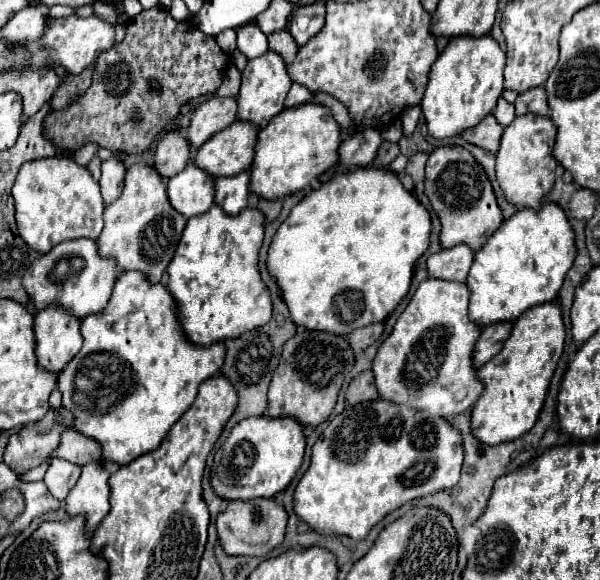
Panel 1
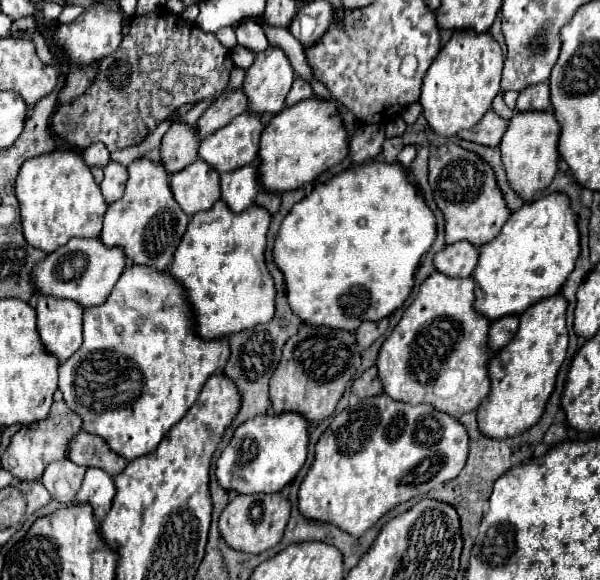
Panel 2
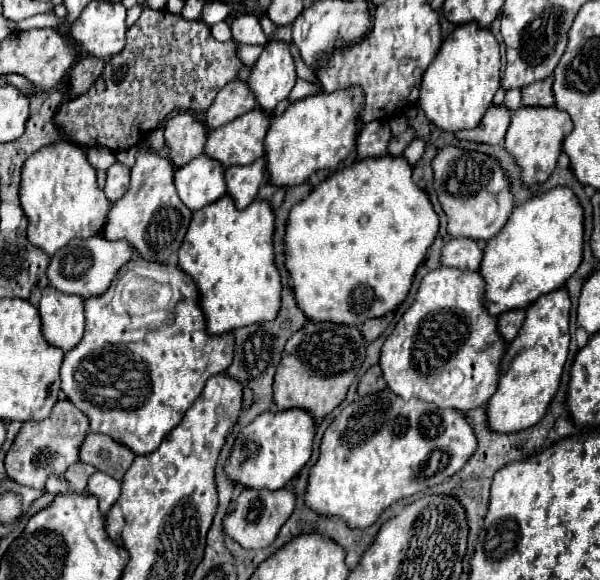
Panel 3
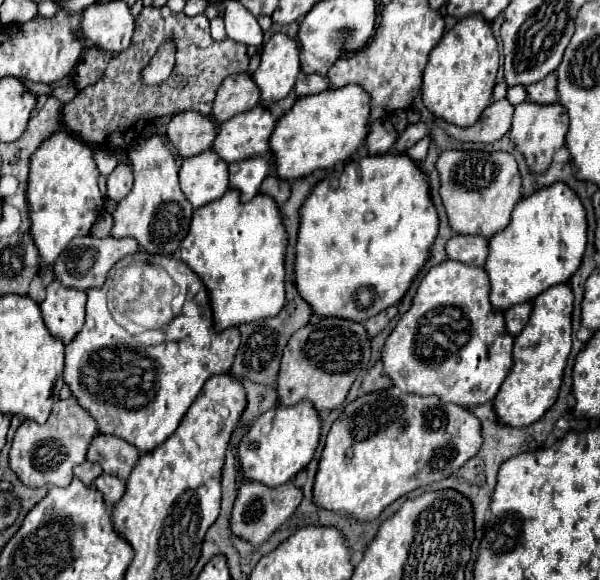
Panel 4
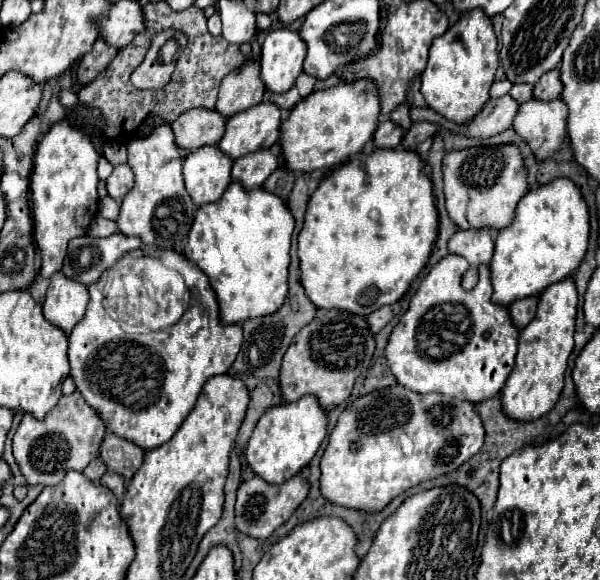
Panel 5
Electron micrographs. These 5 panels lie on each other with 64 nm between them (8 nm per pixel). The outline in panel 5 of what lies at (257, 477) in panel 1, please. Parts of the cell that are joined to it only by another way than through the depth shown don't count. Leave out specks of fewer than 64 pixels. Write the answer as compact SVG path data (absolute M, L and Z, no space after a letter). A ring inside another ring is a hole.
M302 396L292 404L274 406L260 418L250 436L246 448L248 464L266 482L282 484L284 480L292 478L304 466L310 464L326 434L328 434L328 416L324 408L316 406L316 400L312 400L312 396Z

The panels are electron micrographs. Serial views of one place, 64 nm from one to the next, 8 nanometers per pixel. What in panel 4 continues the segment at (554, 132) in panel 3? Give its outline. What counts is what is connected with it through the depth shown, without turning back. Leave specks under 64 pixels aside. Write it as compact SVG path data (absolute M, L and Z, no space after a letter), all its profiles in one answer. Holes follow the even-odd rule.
M526 100L516 106L512 128L510 128L510 138L516 142L520 152L526 156L526 162L532 172L536 174L544 172L550 166L554 152L566 140L566 132L568 132L568 112L560 102L542 106L542 104L532 104L530 100Z

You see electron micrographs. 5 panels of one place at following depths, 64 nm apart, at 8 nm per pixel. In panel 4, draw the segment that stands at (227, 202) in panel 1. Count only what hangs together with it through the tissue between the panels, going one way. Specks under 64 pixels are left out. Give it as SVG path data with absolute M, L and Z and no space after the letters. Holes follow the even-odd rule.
M252 156L252 160L240 160L230 164L230 186L240 190L244 202L258 194L262 180L272 172L272 160L268 156Z

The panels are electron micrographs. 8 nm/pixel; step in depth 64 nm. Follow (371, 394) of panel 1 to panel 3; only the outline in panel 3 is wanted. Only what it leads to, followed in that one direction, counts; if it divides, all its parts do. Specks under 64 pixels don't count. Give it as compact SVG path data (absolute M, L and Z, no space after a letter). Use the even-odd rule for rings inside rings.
M372 366L358 382L358 394L360 396L366 396L366 394L374 394L374 392L380 392L386 388L386 382L382 378L382 370L380 366Z

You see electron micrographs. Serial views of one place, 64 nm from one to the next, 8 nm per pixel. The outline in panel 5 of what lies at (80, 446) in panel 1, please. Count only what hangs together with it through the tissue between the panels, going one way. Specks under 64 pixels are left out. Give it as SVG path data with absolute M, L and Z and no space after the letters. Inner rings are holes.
M108 434L102 442L100 448L100 458L108 466L110 472L116 472L130 480L134 472L142 466L144 460L144 450L116 434Z

